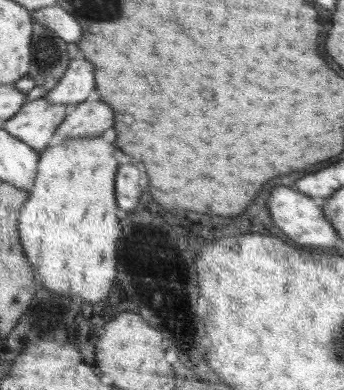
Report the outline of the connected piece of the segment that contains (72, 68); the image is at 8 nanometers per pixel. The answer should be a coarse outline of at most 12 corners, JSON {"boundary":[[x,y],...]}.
{"boundary":[[69,62],[44,97],[51,104],[78,104],[94,89],[94,65]]}

